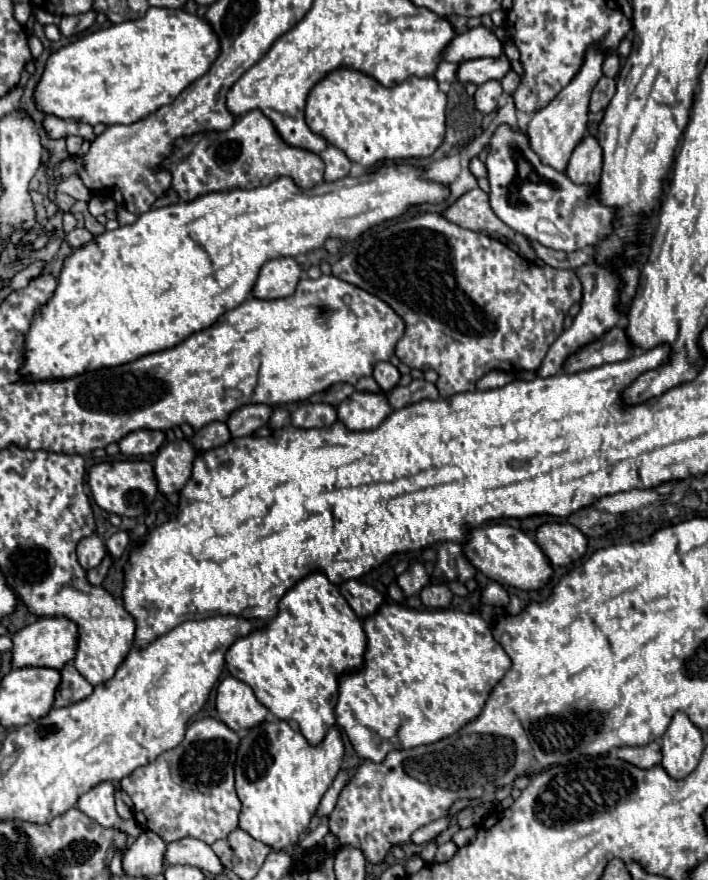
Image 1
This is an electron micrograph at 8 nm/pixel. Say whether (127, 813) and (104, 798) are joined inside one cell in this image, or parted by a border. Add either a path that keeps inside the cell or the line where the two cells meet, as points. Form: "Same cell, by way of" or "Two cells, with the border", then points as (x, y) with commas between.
Two cells, with the border (117, 784), (115, 792), (116, 811), (119, 817), (122, 817), (122, 819), (134, 818)

